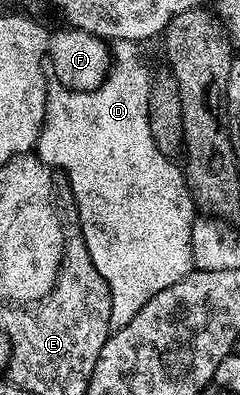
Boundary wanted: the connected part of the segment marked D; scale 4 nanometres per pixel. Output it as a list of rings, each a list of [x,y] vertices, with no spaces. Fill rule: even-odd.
[[[114,40],[111,63],[105,80],[90,92],[75,92],[56,78],[55,66],[43,63],[47,86],[47,110],[35,154],[50,168],[62,173],[69,182],[73,201],[77,204],[83,238],[95,262],[95,270],[103,274],[111,294],[111,325],[123,328],[167,286],[175,286],[194,271],[191,254],[191,232],[195,219],[193,193],[180,163],[164,156],[151,138],[149,121],[149,81],[151,68],[145,65],[142,45],[135,40]]]

